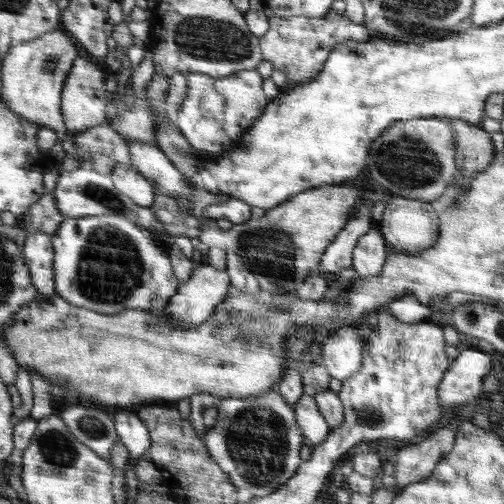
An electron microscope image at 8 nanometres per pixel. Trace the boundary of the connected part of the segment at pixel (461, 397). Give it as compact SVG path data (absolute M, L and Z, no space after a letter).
M475 346L459 351L438 386L440 405L452 407L478 397L482 392L482 380L490 370L492 357L482 349Z

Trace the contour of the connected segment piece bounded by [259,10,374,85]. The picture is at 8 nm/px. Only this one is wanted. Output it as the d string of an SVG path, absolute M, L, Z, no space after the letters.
M329 10L329 13L322 18L272 16L269 18L269 23L267 34L259 38L262 58L268 60L274 66L274 70L284 72L287 85L306 84L312 78L316 78L338 42L366 42L368 38L374 37L366 25L356 24L335 10Z

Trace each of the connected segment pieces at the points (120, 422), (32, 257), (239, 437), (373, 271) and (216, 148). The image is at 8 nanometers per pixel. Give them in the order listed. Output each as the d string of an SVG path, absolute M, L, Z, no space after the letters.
M118 412L114 416L117 424L117 434L129 450L130 464L136 466L138 457L143 457L145 450L152 446L150 432L137 414Z
M40 231L26 236L22 246L25 264L32 271L33 286L44 297L53 297L56 293L56 271L53 262L56 251L53 249L53 239Z
M274 384L268 392L258 396L221 399L216 407L217 424L208 430L203 442L211 458L228 475L230 482L236 488L249 490L254 497L265 497L278 490L296 474L302 462L300 448L306 440L295 422L293 409L286 404L285 398L282 398L278 392L278 385Z
M372 227L358 239L351 265L356 271L356 277L371 278L380 275L387 257L386 246L384 235L379 227Z
M256 69L238 71L229 77L214 78L202 73L187 73L186 97L176 109L175 124L201 161L216 161L222 154L239 146L242 134L262 116L267 100Z

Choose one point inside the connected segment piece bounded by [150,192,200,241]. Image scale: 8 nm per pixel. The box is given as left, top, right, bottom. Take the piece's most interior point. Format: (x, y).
(165, 209)

